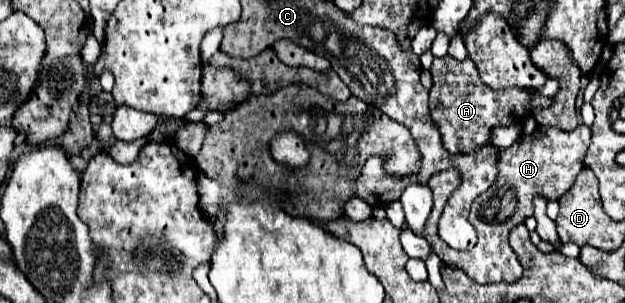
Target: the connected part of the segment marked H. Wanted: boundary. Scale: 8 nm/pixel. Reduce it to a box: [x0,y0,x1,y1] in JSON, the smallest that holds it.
[425,125,591,283]

